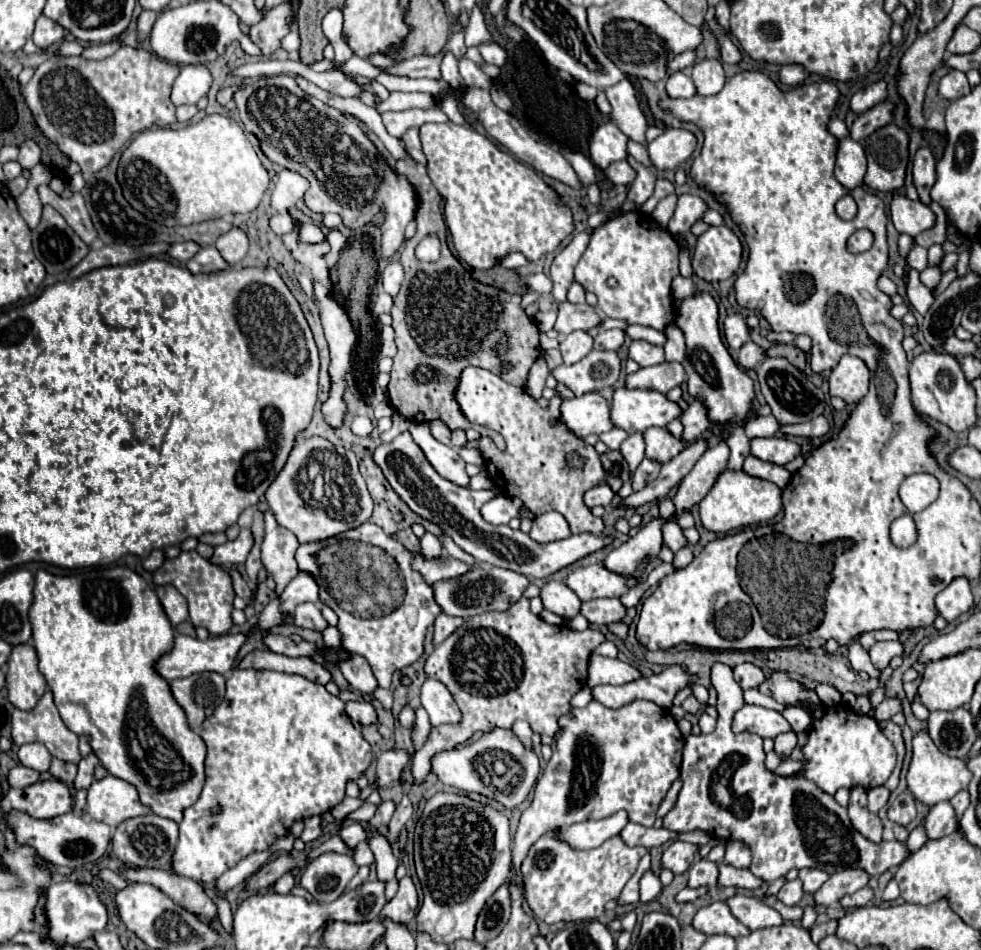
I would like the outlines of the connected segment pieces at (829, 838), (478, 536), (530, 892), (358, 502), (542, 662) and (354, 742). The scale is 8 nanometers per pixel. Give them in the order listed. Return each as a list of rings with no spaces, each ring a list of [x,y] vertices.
[[[716,662],[712,666],[712,686],[718,692],[718,726],[712,734],[688,736],[684,742],[684,758],[682,758],[682,790],[674,808],[664,816],[664,828],[672,832],[690,832],[704,830],[710,836],[740,840],[752,850],[752,874],[772,884],[776,878],[786,876],[790,868],[818,868],[828,874],[846,870],[846,868],[862,868],[870,876],[880,876],[890,868],[898,868],[902,862],[910,858],[910,850],[906,842],[892,840],[874,844],[866,840],[860,832],[856,832],[850,824],[848,812],[840,806],[834,796],[820,792],[816,784],[806,778],[796,776],[778,776],[776,772],[766,768],[766,754],[762,748],[762,738],[756,734],[734,734],[730,730],[732,716],[744,706],[742,688],[736,684],[732,676],[732,668],[728,664]]]
[[[410,432],[396,436],[388,444],[380,444],[374,450],[374,460],[382,468],[384,476],[388,478],[390,486],[400,494],[400,498],[422,518],[432,520],[442,528],[444,534],[448,534],[464,552],[474,556],[476,562],[486,562],[490,566],[500,566],[514,570],[518,574],[530,576],[530,578],[548,578],[554,572],[578,562],[580,558],[598,552],[614,542],[608,534],[572,534],[564,540],[540,544],[532,540],[528,534],[520,530],[512,530],[510,526],[492,526],[482,520],[480,506],[486,500],[492,500],[496,494],[492,488],[488,490],[470,490],[452,484],[450,480],[442,478],[426,460],[424,452],[412,442]]]
[[[546,832],[532,844],[522,862],[522,882],[526,888],[526,902],[534,916],[546,924],[596,920],[604,914],[604,904],[620,896],[624,884],[634,876],[646,848],[626,846],[620,836],[614,836],[594,850],[568,848],[564,840],[556,840],[556,832]]]
[[[318,436],[296,442],[286,466],[266,490],[266,502],[278,524],[288,528],[300,544],[328,540],[362,526],[370,520],[374,506],[358,470],[356,454]]]
[[[520,598],[514,602],[506,612],[486,612],[474,618],[468,618],[464,626],[460,626],[452,636],[448,636],[440,646],[434,648],[434,652],[426,658],[426,676],[440,680],[448,686],[452,692],[456,704],[460,706],[462,720],[460,724],[442,724],[440,728],[432,728],[428,734],[428,740],[424,742],[424,748],[414,752],[412,758],[412,774],[414,782],[422,782],[430,774],[430,758],[446,748],[454,748],[472,736],[478,736],[486,732],[490,726],[502,726],[512,728],[514,720],[522,718],[528,720],[532,730],[538,734],[556,736],[560,730],[560,716],[564,712],[570,712],[570,700],[572,696],[586,686],[588,678],[588,660],[594,648],[598,648],[606,636],[596,628],[586,628],[582,632],[572,630],[568,626],[552,626],[546,624],[540,616],[530,612],[530,600]]]
[[[232,670],[226,680],[224,700],[198,730],[208,746],[206,786],[198,802],[184,812],[172,870],[196,882],[210,884],[244,856],[266,850],[276,838],[288,832],[292,822],[320,816],[340,804],[346,782],[356,780],[372,760],[370,744],[342,716],[342,710],[344,702],[338,696],[332,696],[322,684],[304,676],[272,670]]]

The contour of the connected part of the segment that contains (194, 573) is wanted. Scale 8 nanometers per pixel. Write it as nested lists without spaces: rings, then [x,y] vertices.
[[[196,550],[182,552],[174,560],[166,560],[156,572],[154,572],[154,584],[164,586],[172,584],[188,602],[190,610],[190,622],[198,628],[204,626],[212,636],[222,636],[228,634],[232,628],[232,600],[234,600],[234,590],[232,582],[226,570],[220,566],[214,566],[212,562],[204,560]]]

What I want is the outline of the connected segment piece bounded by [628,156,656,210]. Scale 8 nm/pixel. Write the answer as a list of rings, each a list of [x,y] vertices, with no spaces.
[[[628,156],[628,162],[630,162],[630,164],[634,166],[634,170],[638,172],[636,180],[632,182],[632,186],[630,186],[630,190],[628,190],[628,200],[634,202],[636,208],[640,210],[642,204],[644,204],[644,202],[652,196],[652,192],[654,192],[654,180],[656,180],[656,176],[654,176],[652,170],[648,170],[648,168],[642,166],[642,164],[638,164],[632,156]]]

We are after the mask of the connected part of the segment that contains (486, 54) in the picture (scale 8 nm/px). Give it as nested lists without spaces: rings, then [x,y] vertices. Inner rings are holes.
[[[490,42],[490,44],[484,44],[484,46],[480,46],[478,48],[480,50],[480,54],[482,54],[482,58],[488,62],[488,64],[496,64],[496,66],[504,66],[504,60],[506,60],[506,56],[504,56],[504,50],[496,44],[496,42]]]

